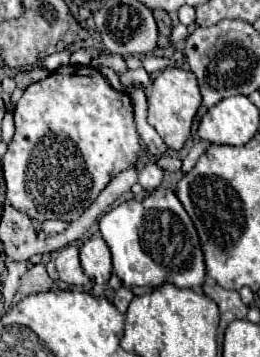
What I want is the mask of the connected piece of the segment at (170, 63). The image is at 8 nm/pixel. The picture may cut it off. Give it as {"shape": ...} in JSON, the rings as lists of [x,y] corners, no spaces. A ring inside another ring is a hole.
{"shape":[[[143,55],[141,56],[141,61],[143,67],[148,73],[155,72],[161,70],[166,67],[183,67],[184,61],[179,60],[175,61],[173,59],[167,59],[162,57],[156,57],[152,55]]]}

